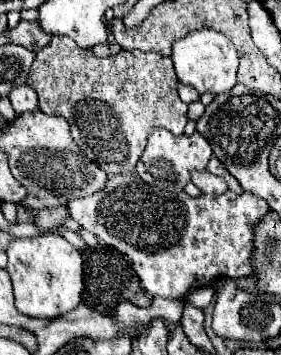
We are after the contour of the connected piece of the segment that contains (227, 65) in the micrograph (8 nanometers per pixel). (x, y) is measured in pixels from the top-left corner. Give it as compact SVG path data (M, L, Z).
M195 30L191 34L187 34L181 40L173 42L173 54L171 60L175 64L177 70L177 78L181 80L181 84L193 86L199 94L223 94L229 92L235 84L237 84L237 66L239 66L239 58L237 58L237 50L235 46L217 30Z

